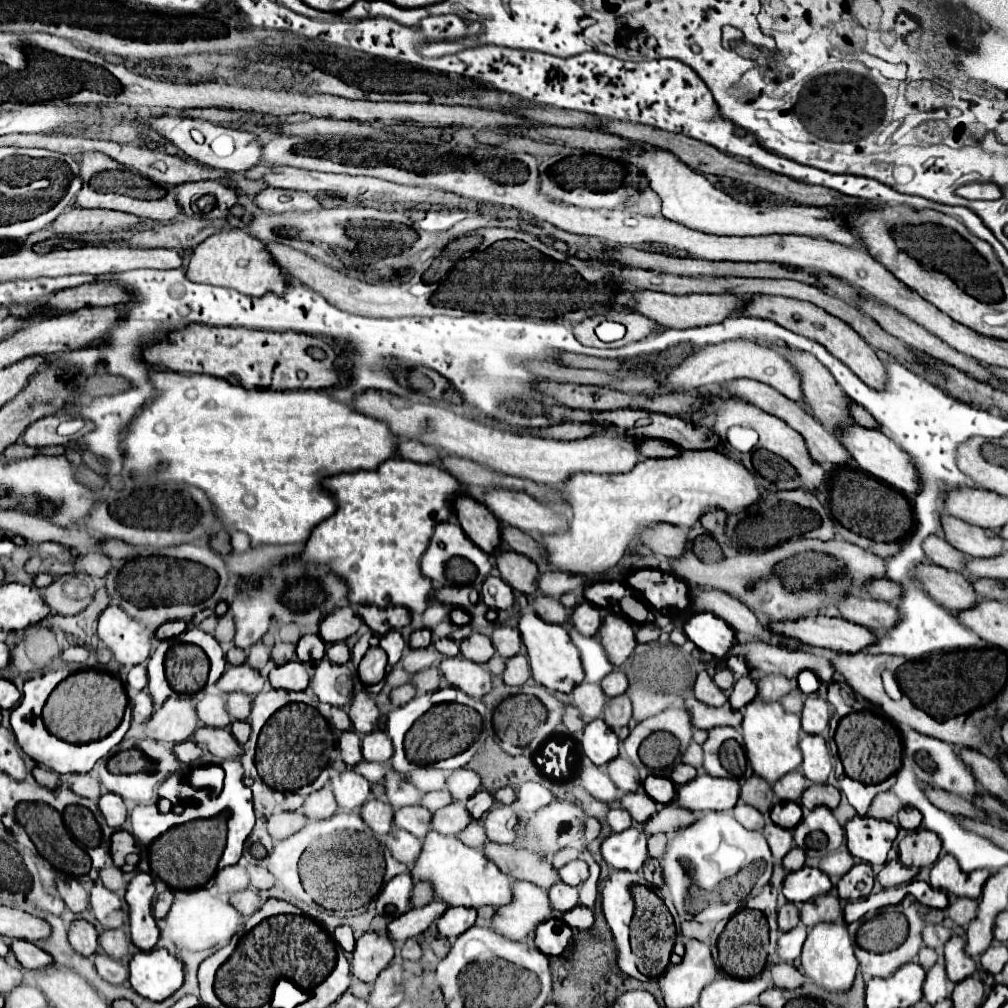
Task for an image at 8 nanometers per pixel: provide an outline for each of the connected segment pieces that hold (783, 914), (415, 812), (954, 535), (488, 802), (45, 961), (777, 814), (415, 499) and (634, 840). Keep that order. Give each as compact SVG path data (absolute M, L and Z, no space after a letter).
M787 901L779 909L779 929L785 933L785 931L791 931L797 923L799 923L799 909L797 909L797 905Z
M421 805L401 807L393 815L393 825L397 829L405 829L413 833L417 839L425 837L425 833L429 831L429 821L431 821L431 811Z
M949 515L941 517L941 527L945 533L945 541L949 541L957 551L969 557L993 557L1001 553L1003 539L993 529L969 525Z
M479 791L467 801L467 811L471 813L473 819L479 819L485 811L489 811L491 805L493 805L493 795L489 791Z
M13 939L11 943L11 951L17 957L17 961L27 967L27 969L39 969L39 967L47 967L53 959L49 957L49 953L45 953L43 949L35 947L29 941L23 939Z
M781 801L771 809L771 819L781 827L793 829L801 819L801 805L793 801Z
M391 457L373 471L355 471L325 477L321 485L337 501L337 511L311 531L311 537L305 543L299 561L307 559L309 563L327 565L331 573L335 573L343 583L349 585L349 603L369 603L377 607L401 605L407 607L411 613L423 613L429 605L429 591L433 585L427 577L421 575L419 559L429 545L435 523L447 521L451 517L451 499L465 489L461 489L457 479L435 463L425 465L405 461L401 457Z
M633 825L623 833L611 833L601 845L601 851L607 863L611 859L619 861L617 869L637 871L647 859L647 835L639 825Z

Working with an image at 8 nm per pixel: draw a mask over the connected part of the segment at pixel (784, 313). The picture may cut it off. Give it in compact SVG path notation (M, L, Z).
M757 295L757 299L751 297L751 301L743 309L743 313L751 315L751 317L765 317L771 321L779 321L779 325L785 325L787 329L819 341L821 345L825 345L829 349L829 353L833 353L853 373L857 373L857 377L861 377L867 385L873 385L873 389L881 389L881 385L885 385L885 367L883 367L881 359L875 355L873 347L857 331L853 331L845 321L841 321L835 315L829 315L825 309L821 309L809 301L775 297L775 295Z

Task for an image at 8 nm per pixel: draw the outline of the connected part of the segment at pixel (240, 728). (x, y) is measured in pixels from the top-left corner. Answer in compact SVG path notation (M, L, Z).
M235 721L231 724L231 733L241 744L248 741L251 733L251 727L247 722Z

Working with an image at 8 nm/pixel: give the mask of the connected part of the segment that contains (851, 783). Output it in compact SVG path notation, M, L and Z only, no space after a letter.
M841 777L839 779L839 785L841 785L841 791L847 795L849 803L857 809L857 813L863 817L873 801L873 797L881 791L885 791L891 783L879 783L879 785L865 785L857 779L851 779L851 777Z

